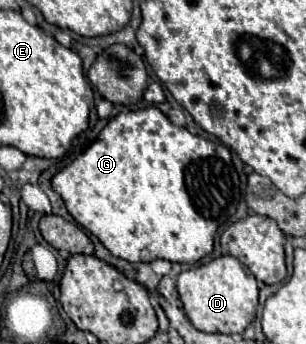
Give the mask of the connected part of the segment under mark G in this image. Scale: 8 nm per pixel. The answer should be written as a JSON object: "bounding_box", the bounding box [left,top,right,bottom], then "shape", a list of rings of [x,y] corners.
{"bounding_box":[52,107,240,263],"shape":[[[146,107],[140,111],[128,111],[128,113],[120,113],[116,117],[112,117],[108,121],[108,125],[100,131],[98,139],[82,153],[78,155],[72,165],[64,167],[62,171],[58,171],[52,177],[52,189],[64,199],[64,205],[68,209],[68,213],[76,219],[78,225],[82,225],[86,231],[90,231],[92,235],[96,235],[100,239],[100,243],[114,255],[120,259],[126,259],[130,263],[151,262],[155,259],[166,259],[170,263],[196,263],[202,257],[212,253],[212,245],[214,245],[214,233],[218,231],[218,225],[224,223],[230,215],[236,213],[236,205],[240,201],[240,181],[238,181],[238,173],[232,165],[232,157],[228,147],[214,143],[210,139],[204,139],[200,135],[193,135],[184,129],[184,127],[176,127],[168,121],[168,117],[158,109],[158,107]]]}

